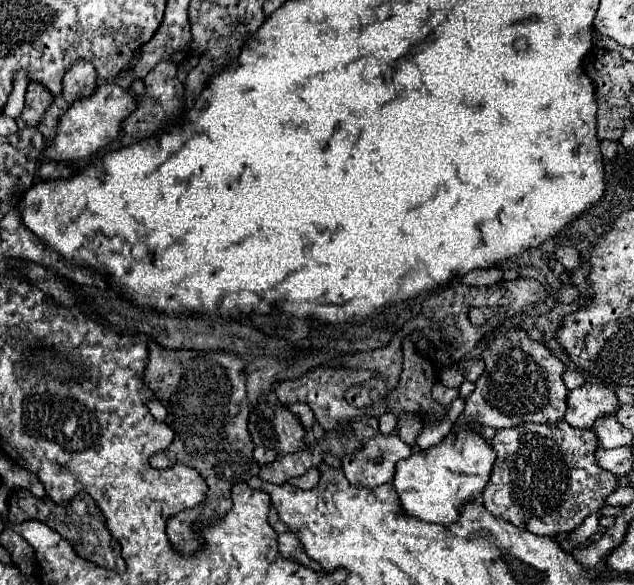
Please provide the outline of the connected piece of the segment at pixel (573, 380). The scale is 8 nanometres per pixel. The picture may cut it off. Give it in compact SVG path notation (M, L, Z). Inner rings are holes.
M566 371L566 373L564 373L564 385L566 385L568 389L582 387L584 383L586 383L586 381L584 381L584 377L582 377L580 371Z

